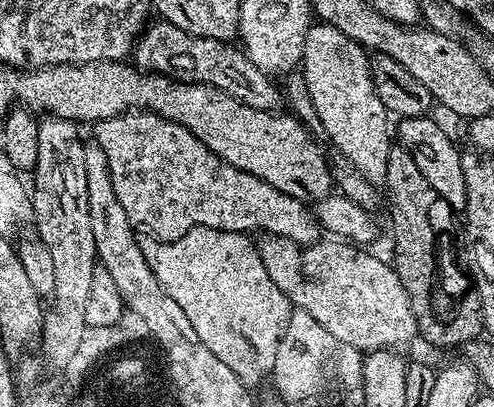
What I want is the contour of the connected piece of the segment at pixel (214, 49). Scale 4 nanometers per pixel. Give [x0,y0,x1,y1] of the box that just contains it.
[132,19,284,113]

